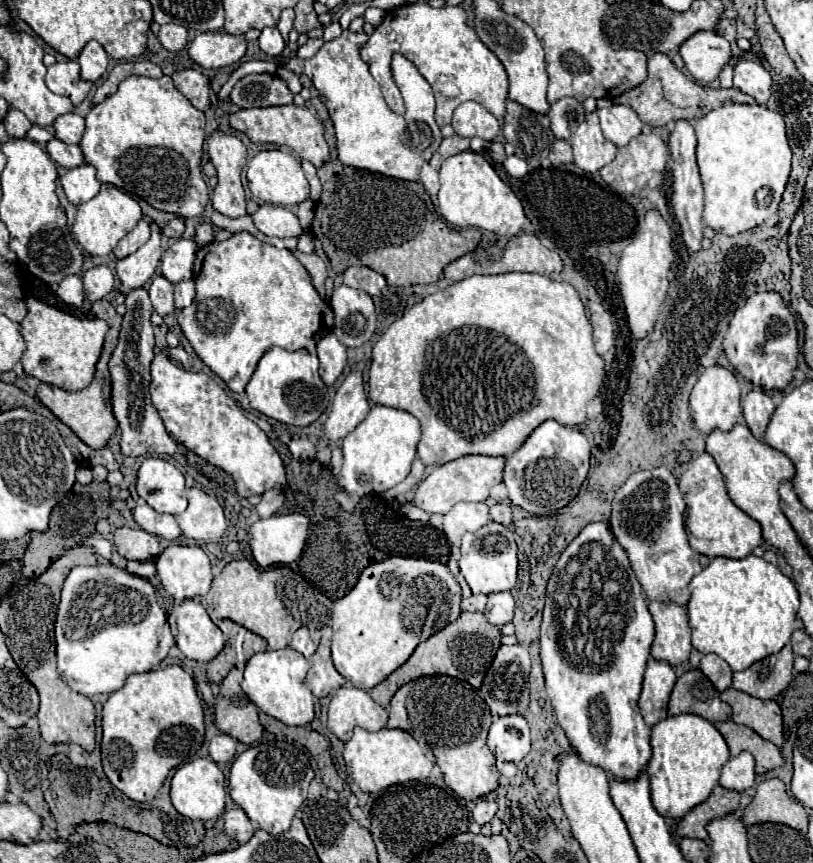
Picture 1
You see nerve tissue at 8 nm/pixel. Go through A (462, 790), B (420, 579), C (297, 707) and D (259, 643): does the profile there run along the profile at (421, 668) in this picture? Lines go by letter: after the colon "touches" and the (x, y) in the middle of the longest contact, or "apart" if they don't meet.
A: touches (432, 675)
B: touches (413, 652)
C: apart
D: apart

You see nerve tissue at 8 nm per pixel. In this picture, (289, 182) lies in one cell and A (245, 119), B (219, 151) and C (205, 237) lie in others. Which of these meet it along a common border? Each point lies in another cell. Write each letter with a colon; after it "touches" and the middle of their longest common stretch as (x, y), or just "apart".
A: touches (292, 152)
B: touches (244, 165)
C: apart

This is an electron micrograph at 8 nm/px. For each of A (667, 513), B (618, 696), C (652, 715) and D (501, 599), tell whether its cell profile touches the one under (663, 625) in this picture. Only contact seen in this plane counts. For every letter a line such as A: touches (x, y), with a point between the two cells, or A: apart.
A: touches (667, 601)
B: touches (654, 628)
C: touches (662, 661)
D: apart

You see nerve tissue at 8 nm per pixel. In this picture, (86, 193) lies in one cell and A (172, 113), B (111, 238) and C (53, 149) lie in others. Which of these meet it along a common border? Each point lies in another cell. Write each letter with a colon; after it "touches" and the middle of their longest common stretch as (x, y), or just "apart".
A: touches (96, 172)
B: touches (91, 198)
C: touches (74, 167)

